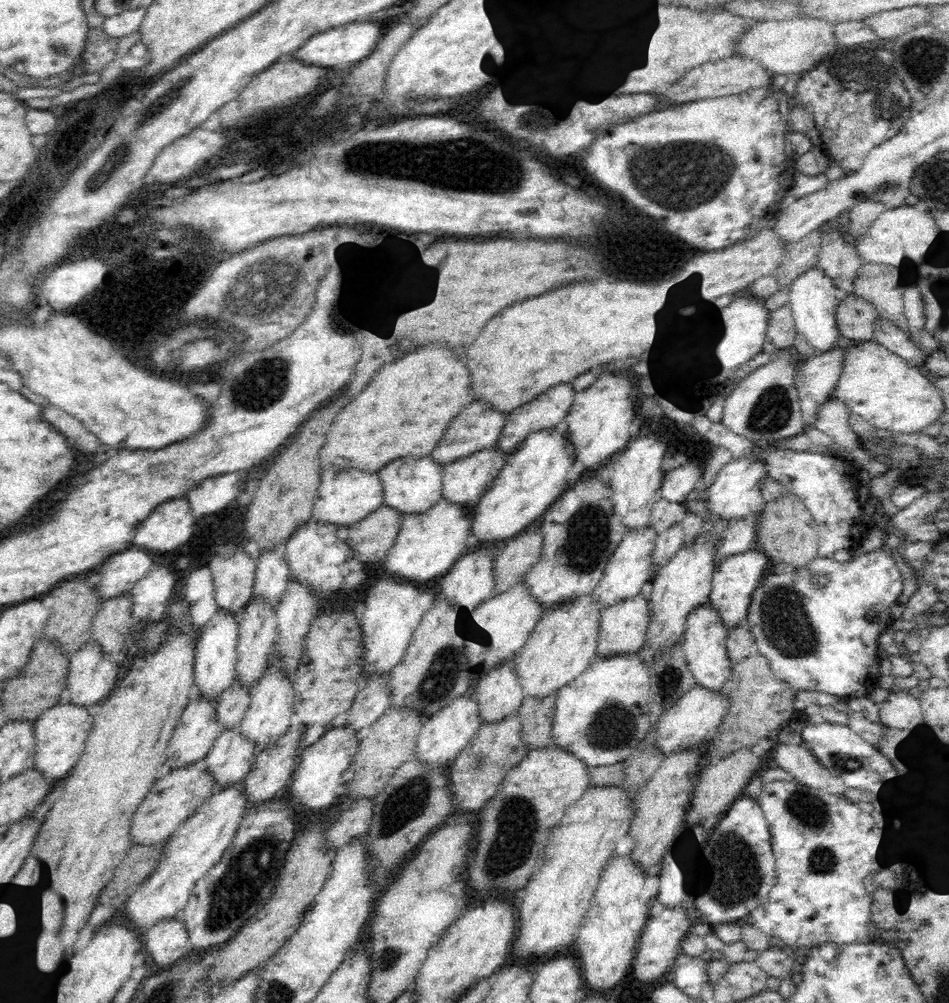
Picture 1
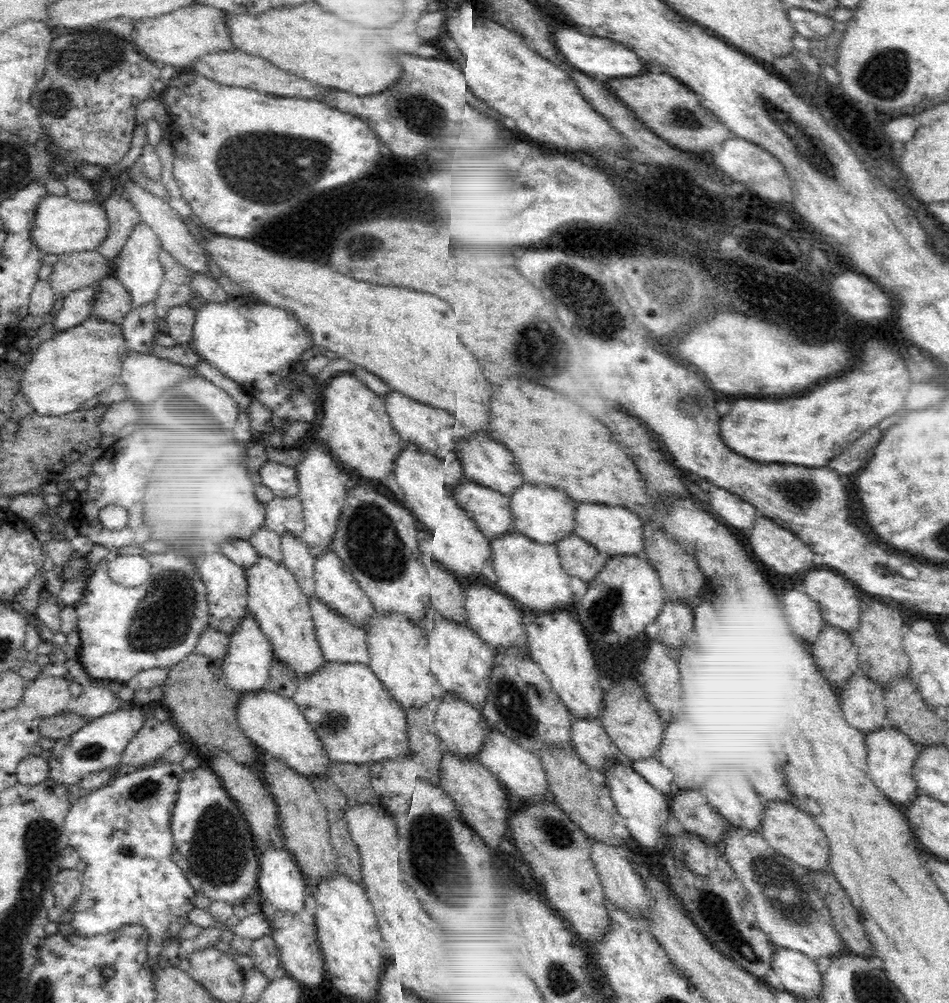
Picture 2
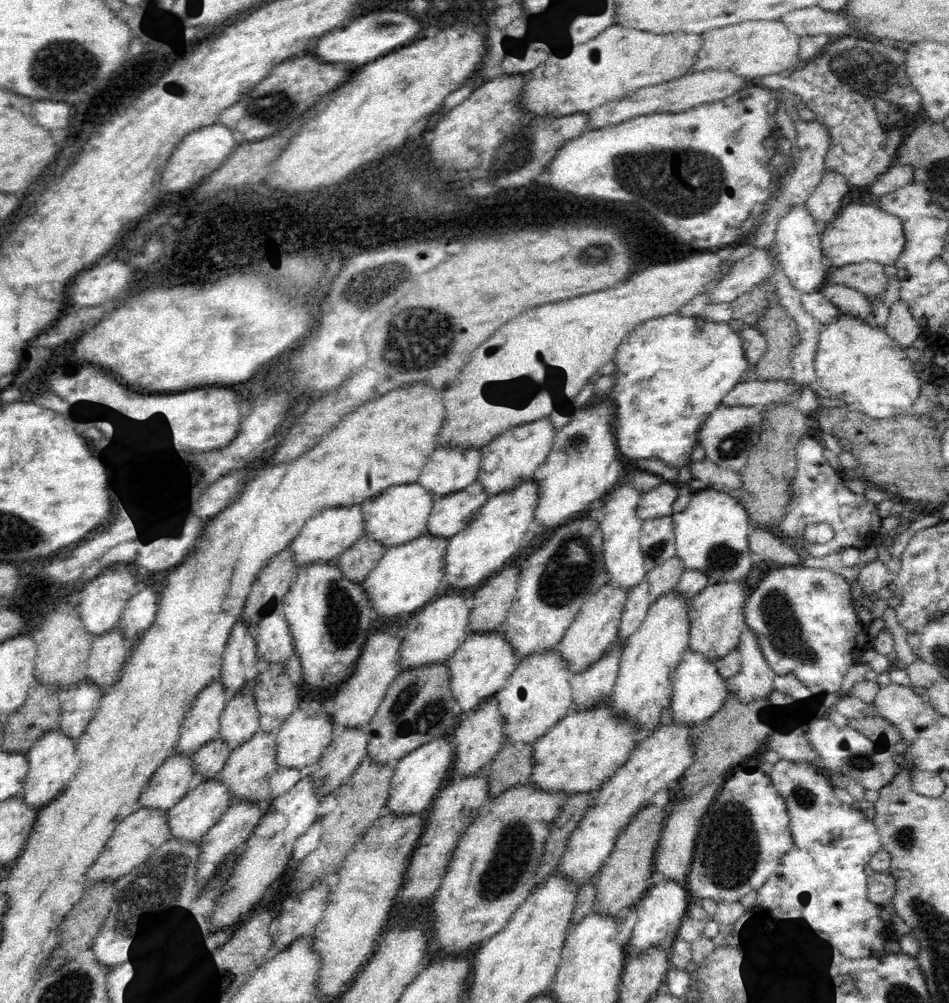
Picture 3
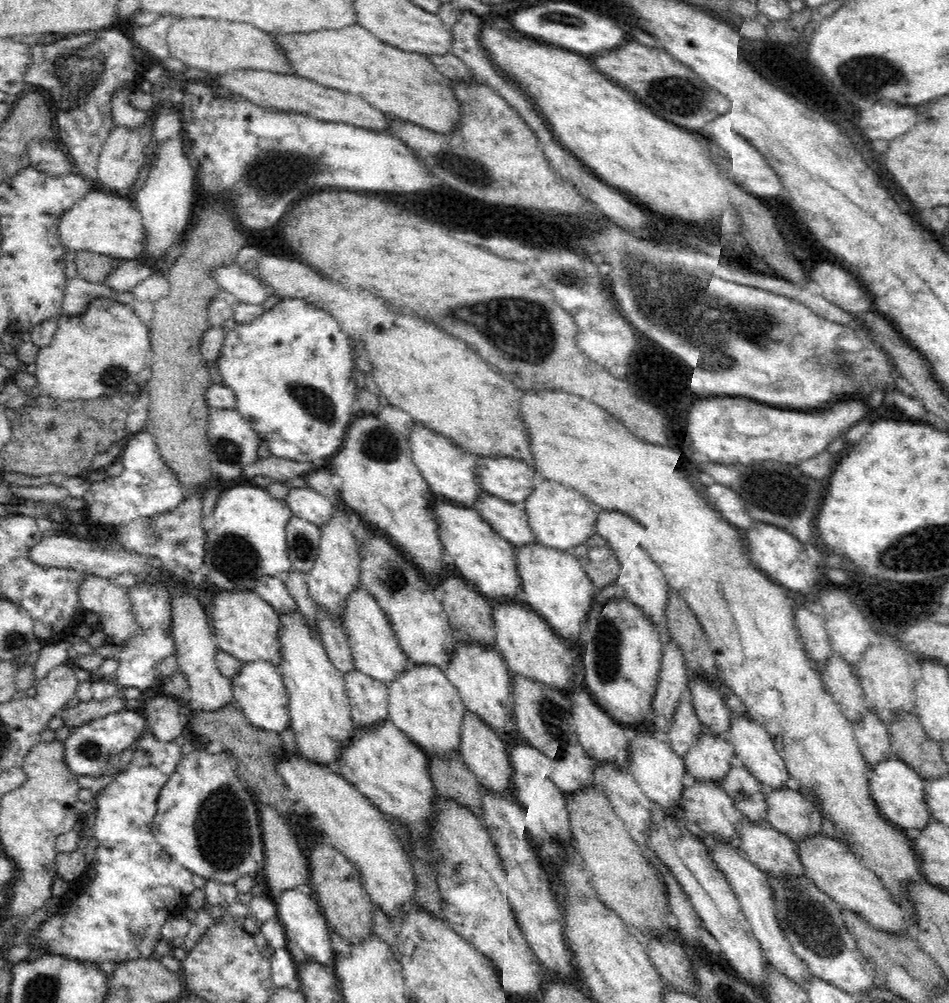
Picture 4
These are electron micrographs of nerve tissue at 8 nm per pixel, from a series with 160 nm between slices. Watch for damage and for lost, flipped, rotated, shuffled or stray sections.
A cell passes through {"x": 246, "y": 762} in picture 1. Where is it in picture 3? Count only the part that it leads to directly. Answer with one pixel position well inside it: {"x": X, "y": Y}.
{"x": 195, "y": 814}

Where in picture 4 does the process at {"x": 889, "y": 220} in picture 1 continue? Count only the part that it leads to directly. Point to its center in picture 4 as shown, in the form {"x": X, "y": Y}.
{"x": 102, "y": 223}

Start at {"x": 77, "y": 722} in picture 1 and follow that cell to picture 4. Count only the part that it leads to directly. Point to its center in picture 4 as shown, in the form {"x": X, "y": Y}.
{"x": 898, "y": 792}

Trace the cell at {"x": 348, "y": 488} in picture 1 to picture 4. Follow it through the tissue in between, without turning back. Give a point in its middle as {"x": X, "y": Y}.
{"x": 639, "y": 580}

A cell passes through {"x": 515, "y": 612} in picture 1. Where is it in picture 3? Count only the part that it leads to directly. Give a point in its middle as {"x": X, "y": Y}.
{"x": 478, "y": 669}

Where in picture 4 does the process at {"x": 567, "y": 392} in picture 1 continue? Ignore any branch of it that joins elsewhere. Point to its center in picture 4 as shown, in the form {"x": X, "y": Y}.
{"x": 451, "y": 472}

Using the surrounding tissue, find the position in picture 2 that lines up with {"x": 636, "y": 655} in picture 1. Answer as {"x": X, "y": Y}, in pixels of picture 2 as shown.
{"x": 313, "y": 643}

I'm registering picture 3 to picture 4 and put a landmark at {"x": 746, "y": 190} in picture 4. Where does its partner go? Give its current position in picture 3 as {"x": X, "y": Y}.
{"x": 199, "y": 181}

